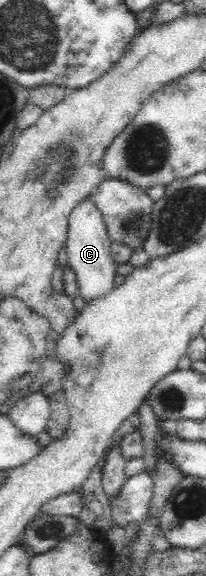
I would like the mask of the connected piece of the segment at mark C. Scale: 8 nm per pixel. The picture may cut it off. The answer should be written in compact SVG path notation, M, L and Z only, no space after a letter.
M91 196L83 199L79 205L76 205L70 213L68 219L68 232L66 248L68 255L68 266L76 273L79 295L85 303L90 302L96 297L109 293L115 286L115 274L117 263L111 255L110 237L107 228Z

